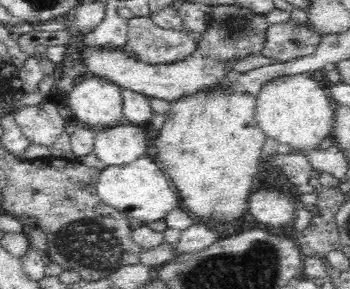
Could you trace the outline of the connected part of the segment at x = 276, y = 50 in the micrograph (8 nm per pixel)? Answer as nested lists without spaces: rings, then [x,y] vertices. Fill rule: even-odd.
[[[289,19],[280,24],[274,24],[266,30],[266,42],[258,55],[273,61],[274,65],[290,63],[298,58],[312,55],[320,43],[321,37],[310,26],[297,24]]]

